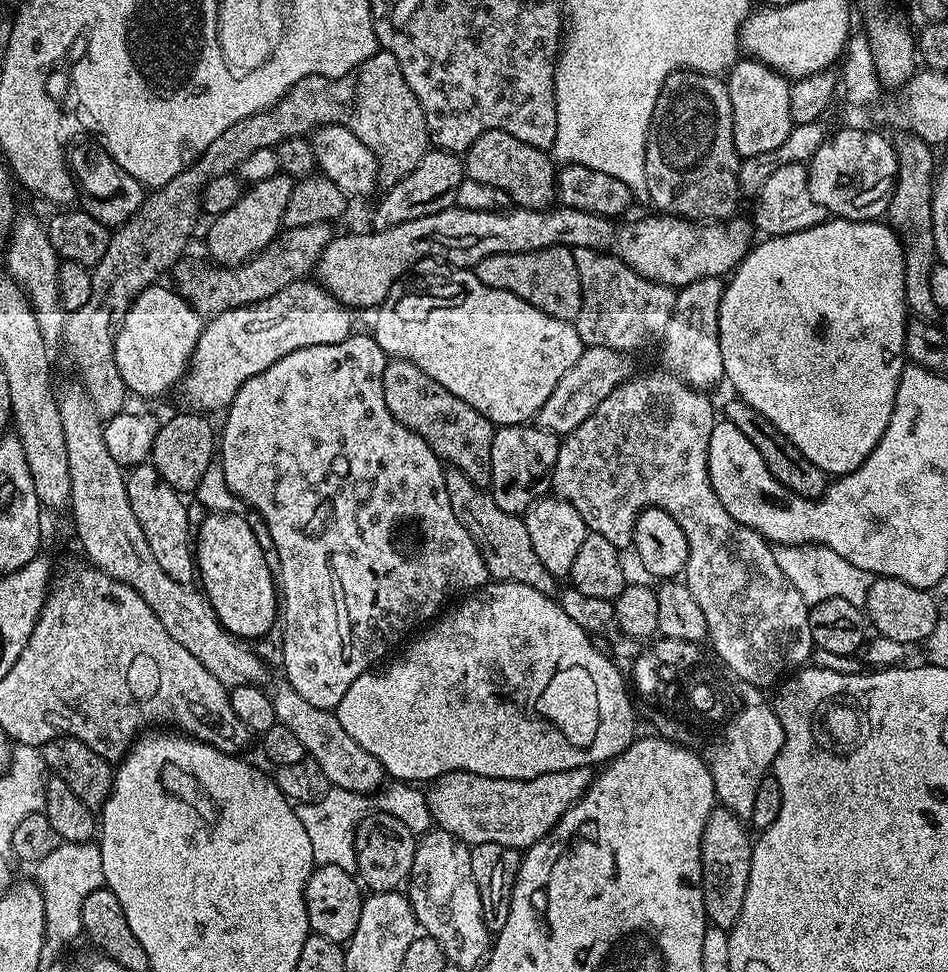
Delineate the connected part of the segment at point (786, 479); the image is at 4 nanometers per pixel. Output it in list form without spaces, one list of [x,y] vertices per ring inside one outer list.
[[[732,398],[732,401],[725,406],[724,412],[722,408],[722,416],[734,426],[738,426],[738,430],[742,430],[746,438],[750,438],[754,450],[762,454],[766,470],[770,470],[770,474],[774,474],[774,478],[782,482],[782,486],[786,486],[794,494],[811,500],[824,495],[830,483],[828,473],[822,470],[822,466],[814,466],[814,462],[810,462],[810,458],[806,458],[806,454],[802,454],[802,450],[798,450],[798,446],[794,446],[794,442],[790,442],[790,438],[786,438],[782,430],[778,430],[778,426],[774,426],[761,412],[754,410],[754,406],[750,406],[745,400]]]

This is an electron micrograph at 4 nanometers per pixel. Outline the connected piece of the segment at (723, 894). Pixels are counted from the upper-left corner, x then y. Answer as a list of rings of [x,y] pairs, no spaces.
[[[722,807],[712,809],[704,827],[700,849],[702,850],[702,898],[704,915],[713,928],[731,930],[742,914],[742,902],[746,902],[746,886],[750,882],[753,837],[744,829],[745,821]]]

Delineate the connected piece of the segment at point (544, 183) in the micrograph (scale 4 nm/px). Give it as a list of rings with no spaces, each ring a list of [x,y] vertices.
[[[490,130],[478,138],[463,153],[464,175],[474,182],[486,182],[486,186],[498,186],[508,195],[513,205],[521,208],[550,208],[556,200],[557,165],[545,149],[535,148],[514,134],[502,130]]]

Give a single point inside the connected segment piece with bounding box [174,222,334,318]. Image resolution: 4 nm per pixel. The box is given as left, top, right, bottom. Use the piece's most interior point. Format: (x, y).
(294, 254)

